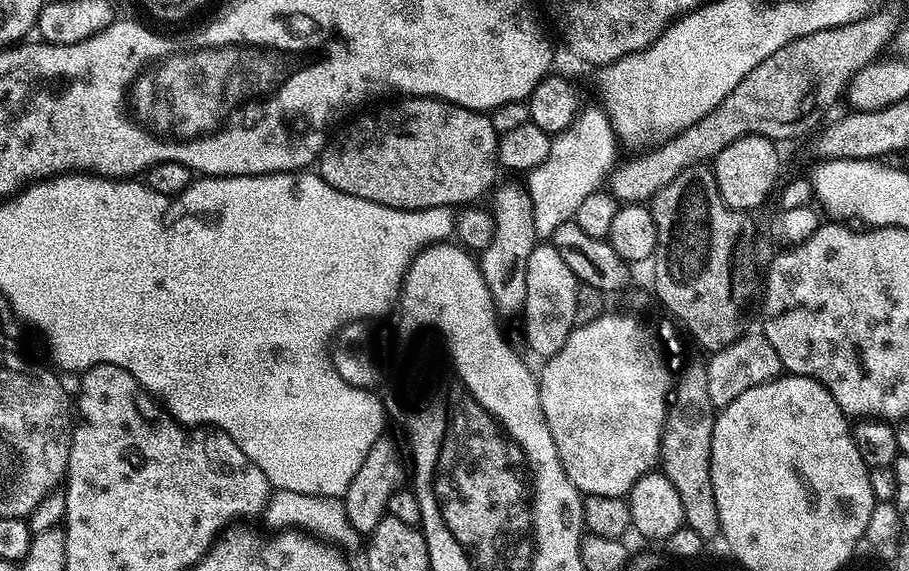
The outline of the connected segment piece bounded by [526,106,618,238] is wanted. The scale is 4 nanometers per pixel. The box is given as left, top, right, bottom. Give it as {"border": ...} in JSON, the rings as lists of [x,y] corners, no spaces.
{"border":[[[603,107],[588,108],[579,113],[576,119],[566,130],[555,133],[550,142],[550,152],[539,166],[533,168],[526,176],[526,187],[532,199],[532,208],[536,211],[536,234],[540,238],[551,238],[558,226],[575,221],[578,214],[578,205],[595,192],[605,187],[611,177],[612,169],[617,167],[616,144],[618,137],[612,131],[612,123],[608,121]]]}

